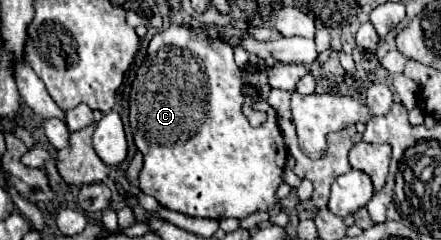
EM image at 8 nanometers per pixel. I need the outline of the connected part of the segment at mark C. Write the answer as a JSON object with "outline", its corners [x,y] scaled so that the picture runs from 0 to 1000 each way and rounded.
{"outline":[[[379,117],[365,125],[347,150],[347,167],[338,175],[333,200],[333,242],[320,267],[320,283],[311,292],[311,317],[302,333],[302,383],[297,383],[297,425],[293,425],[293,517],[302,542],[302,583],[306,608],[315,617],[315,633],[324,633],[324,708],[315,725],[315,775],[329,808],[342,808],[347,825],[361,833],[365,858],[410,883],[420,900],[456,900],[456,908],[478,908],[478,917],[506,917],[506,908],[556,908],[574,883],[587,875],[610,875],[615,858],[628,850],[624,825],[624,792],[628,775],[642,758],[637,725],[651,675],[651,617],[628,517],[628,475],[624,458],[601,425],[601,433],[578,433],[574,458],[592,458],[605,475],[601,517],[592,525],[569,525],[565,492],[551,475],[551,392],[546,392],[546,292],[537,283],[537,267],[528,258],[528,192],[510,183],[510,167],[474,167],[474,150],[465,150],[465,133],[456,133],[456,117]]]}

